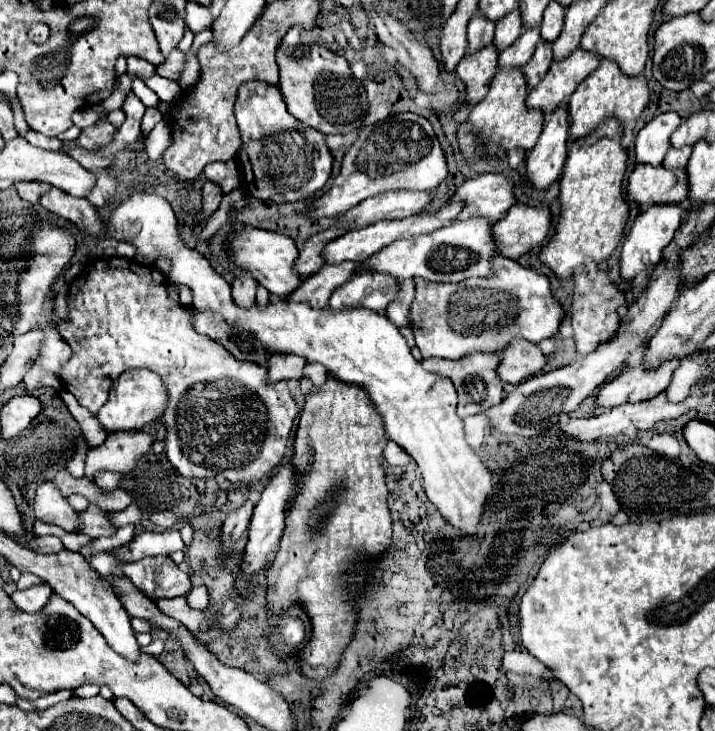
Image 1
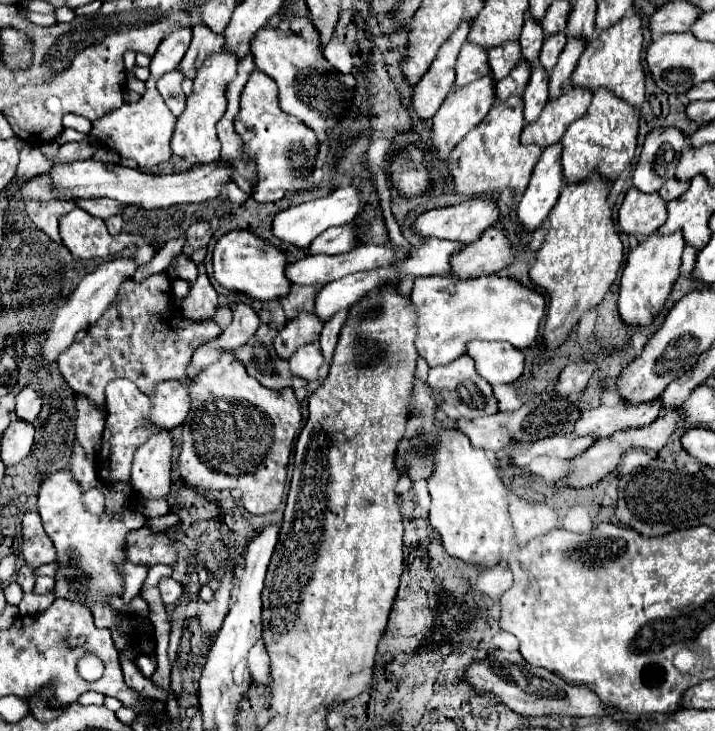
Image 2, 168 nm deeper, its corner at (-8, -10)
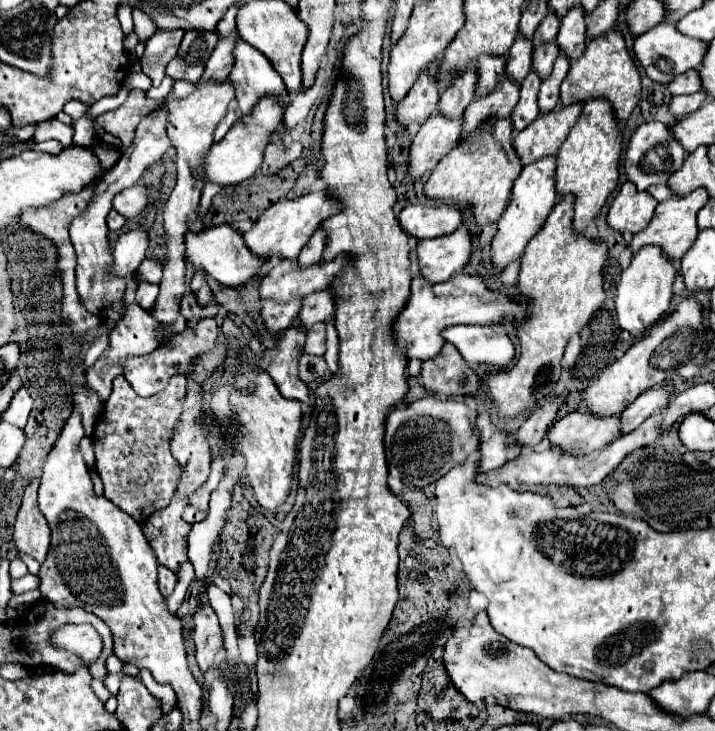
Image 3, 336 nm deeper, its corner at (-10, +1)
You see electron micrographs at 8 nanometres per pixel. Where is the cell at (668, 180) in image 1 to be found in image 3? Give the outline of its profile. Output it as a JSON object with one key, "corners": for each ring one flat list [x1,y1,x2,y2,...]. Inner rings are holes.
{"corners":[[625,182,609,208,607,222,619,232,637,234,651,222,657,204,659,202,649,192,639,192,635,184]]}

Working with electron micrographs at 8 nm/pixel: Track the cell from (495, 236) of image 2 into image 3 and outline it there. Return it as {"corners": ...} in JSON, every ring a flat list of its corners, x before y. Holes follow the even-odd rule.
{"corners":[[463,224,453,234,443,238,419,240,417,256,421,274,431,282,445,282,461,272,473,254,473,236]]}

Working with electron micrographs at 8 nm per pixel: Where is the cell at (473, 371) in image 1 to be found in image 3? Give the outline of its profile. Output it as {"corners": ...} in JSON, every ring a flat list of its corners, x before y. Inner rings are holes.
{"corners":[[445,344,437,358,423,362,421,380,427,392,449,398,473,396,483,386,483,380,463,360,463,356,459,356,459,350,453,344]]}

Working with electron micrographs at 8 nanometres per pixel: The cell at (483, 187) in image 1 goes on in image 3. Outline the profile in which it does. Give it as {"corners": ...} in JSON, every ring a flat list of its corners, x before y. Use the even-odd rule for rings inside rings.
{"corners":[[409,204,399,214,401,228,417,238,439,238,451,234,463,222,463,210,459,206,439,204,439,206,423,206,423,204]]}

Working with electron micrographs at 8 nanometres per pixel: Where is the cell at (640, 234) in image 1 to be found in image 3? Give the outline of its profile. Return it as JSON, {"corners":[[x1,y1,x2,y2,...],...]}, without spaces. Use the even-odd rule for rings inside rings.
{"corners":[[645,246,643,250,635,252,631,258,631,264,623,270,621,280,617,284,617,296,615,296,615,308,619,326,623,330,629,330,633,336,641,336,649,326,653,326,661,314,669,312,671,306,671,288,675,280,677,268,671,258,663,256,663,250,659,246]]}

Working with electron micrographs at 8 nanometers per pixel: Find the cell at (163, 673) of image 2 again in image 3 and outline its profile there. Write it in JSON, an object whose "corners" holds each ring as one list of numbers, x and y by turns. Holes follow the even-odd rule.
{"corners":[[141,670,141,680,143,680,143,684,147,686,147,690,149,690,155,698,161,700,161,704,163,704,163,714,167,714,167,712,173,708,173,700,175,700,173,688,171,688,169,684,159,684,159,682,155,682,153,676,151,676,151,672,147,672,147,670]]}

